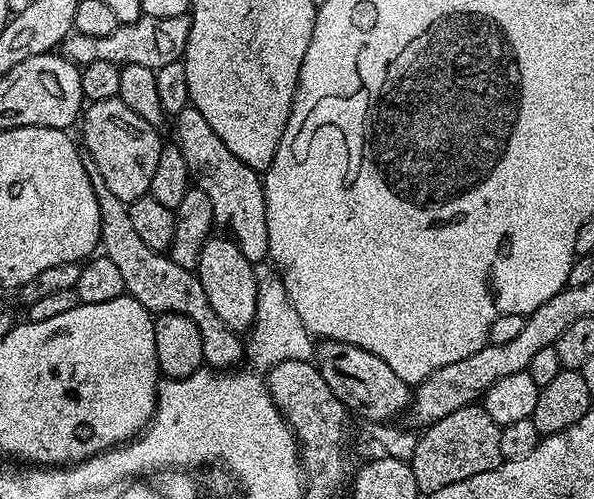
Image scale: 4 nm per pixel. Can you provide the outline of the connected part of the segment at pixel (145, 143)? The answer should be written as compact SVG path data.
M118 97L90 104L82 112L82 127L82 146L85 151L87 146L86 154L90 162L101 169L101 177L105 177L105 185L109 185L114 195L130 205L135 199L150 192L157 161L165 154L165 147L159 140L160 132L156 127L149 125L145 117L137 117L137 113L133 113L133 109L129 109L129 105L122 103Z

